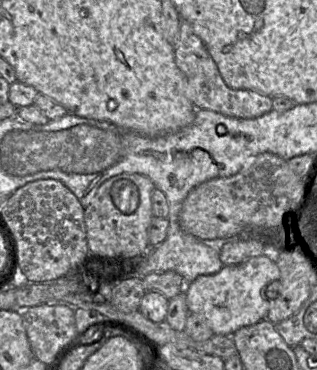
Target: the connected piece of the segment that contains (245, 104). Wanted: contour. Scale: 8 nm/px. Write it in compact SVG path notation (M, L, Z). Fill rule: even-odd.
M181 20L175 63L186 78L185 95L196 109L211 110L240 119L258 118L273 110L273 98L251 90L231 89L226 85L203 42L185 20Z

